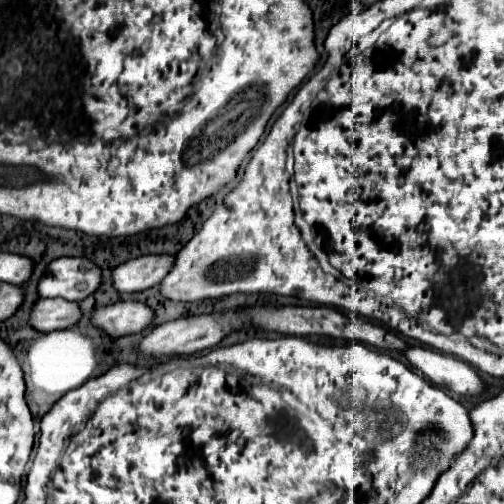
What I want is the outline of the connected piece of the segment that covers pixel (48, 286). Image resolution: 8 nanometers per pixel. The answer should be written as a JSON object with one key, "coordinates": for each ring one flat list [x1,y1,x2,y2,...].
{"coordinates":[[57,258,49,264,45,276,39,282,41,298,65,298,65,300,83,300,91,296,101,286,101,268,95,266,89,258]]}

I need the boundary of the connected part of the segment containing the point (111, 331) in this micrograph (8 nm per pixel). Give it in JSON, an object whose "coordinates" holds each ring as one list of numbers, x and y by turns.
{"coordinates":[[117,302,113,306,99,308,91,322,109,336,127,336,143,332,153,322,153,318,153,308,143,302]]}

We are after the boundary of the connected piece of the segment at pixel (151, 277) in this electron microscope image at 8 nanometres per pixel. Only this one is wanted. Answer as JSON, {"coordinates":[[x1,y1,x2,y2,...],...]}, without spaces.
{"coordinates":[[149,254,135,260,127,260,125,264,113,270,113,284,119,292,141,292,153,288,167,276,167,270,175,266,175,256,167,254]]}

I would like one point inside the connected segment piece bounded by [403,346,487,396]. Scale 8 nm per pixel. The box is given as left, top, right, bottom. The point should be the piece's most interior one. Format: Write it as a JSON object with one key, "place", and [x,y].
{"place":[445,371]}

